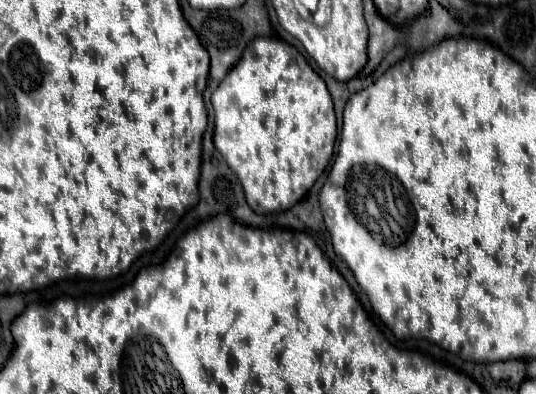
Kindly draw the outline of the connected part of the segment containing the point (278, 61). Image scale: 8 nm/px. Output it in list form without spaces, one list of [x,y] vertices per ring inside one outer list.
[[[254,38],[244,48],[240,62],[236,62],[230,74],[226,74],[226,78],[214,90],[212,106],[216,114],[214,146],[230,170],[238,176],[246,194],[246,202],[258,214],[282,212],[302,200],[316,178],[324,172],[334,152],[338,126],[332,96],[324,80],[312,70],[306,58],[280,38]]]

